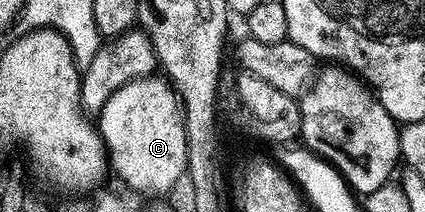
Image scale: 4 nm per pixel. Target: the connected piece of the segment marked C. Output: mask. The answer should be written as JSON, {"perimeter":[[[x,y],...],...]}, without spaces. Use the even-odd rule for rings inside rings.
{"perimeter":[[[146,78],[133,80],[114,91],[110,100],[102,106],[99,113],[99,131],[105,141],[108,163],[117,171],[117,176],[129,188],[137,192],[168,193],[175,186],[175,180],[187,171],[189,162],[189,143],[185,141],[185,121],[179,97],[164,79]]]}

